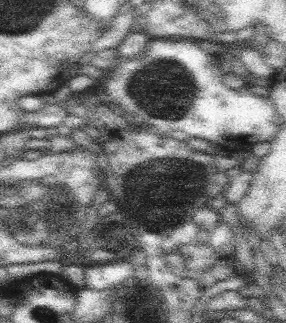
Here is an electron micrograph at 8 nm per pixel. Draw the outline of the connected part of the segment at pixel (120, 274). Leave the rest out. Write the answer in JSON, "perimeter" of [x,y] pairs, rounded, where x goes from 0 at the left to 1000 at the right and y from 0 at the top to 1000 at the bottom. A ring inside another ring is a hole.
{"perimeter":[[[455,808],[378,814],[378,820],[311,820],[301,830],[301,882],[336,901],[409,892],[441,858],[469,854],[469,820]]]}

